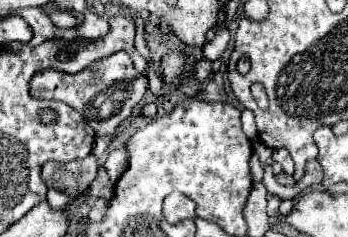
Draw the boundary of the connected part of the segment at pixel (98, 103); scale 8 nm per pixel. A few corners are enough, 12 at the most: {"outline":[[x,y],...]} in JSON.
{"outline":[[122,51],[76,75],[30,79],[36,99],[64,101],[96,135],[116,135],[148,77]]}

